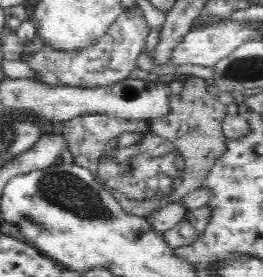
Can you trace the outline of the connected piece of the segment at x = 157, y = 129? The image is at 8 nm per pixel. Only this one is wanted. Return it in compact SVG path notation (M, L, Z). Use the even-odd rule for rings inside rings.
M183 78L183 89L178 95L169 95L169 104L171 111L158 119L123 120L104 113L81 115L65 121L61 133L67 139L73 163L93 173L126 212L143 218L201 188L216 159L226 150L221 123L228 114L228 105L207 92L203 78Z

